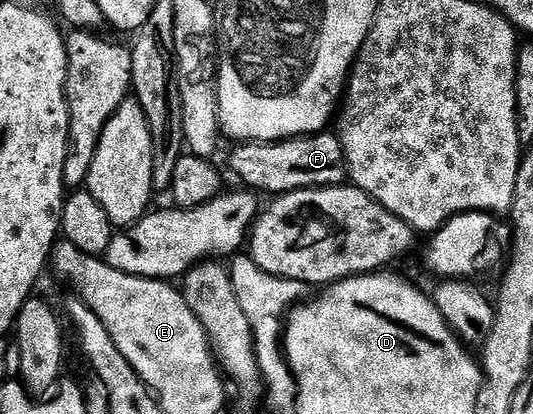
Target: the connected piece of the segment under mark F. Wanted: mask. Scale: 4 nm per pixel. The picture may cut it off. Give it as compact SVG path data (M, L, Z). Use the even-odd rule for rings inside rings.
M326 129L316 135L279 139L276 143L242 142L229 155L229 167L254 192L270 191L270 196L288 191L307 191L311 187L340 187L346 182L347 168L340 134Z

